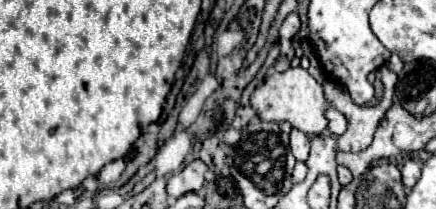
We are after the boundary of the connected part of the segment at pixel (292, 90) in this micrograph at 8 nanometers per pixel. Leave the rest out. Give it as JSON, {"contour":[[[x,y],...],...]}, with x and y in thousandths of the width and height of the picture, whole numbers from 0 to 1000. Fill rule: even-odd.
{"contour":[[[661,325],[647,354],[624,354],[587,421],[573,488],[601,574],[665,584],[674,612],[693,622],[706,651],[734,651],[752,622],[748,526],[757,526],[757,488],[743,459],[739,402],[725,392],[697,325]]]}

